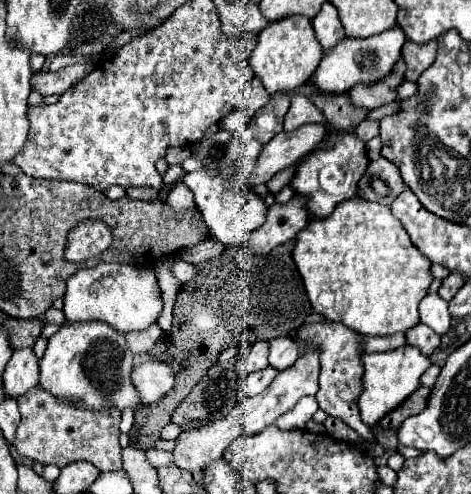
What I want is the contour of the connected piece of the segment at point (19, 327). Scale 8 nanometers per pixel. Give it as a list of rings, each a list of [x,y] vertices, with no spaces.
[[[5,318],[3,330],[9,334],[9,344],[13,350],[19,348],[31,348],[35,344],[35,338],[43,330],[43,320],[21,320],[21,318]]]

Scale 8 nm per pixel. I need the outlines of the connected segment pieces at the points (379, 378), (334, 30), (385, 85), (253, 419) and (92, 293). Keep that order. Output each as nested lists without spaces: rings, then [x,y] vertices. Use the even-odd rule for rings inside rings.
[[[403,346],[379,354],[363,354],[363,364],[365,364],[365,376],[363,376],[365,390],[359,398],[361,420],[367,426],[375,426],[381,418],[385,418],[397,406],[401,406],[421,386],[419,382],[421,374],[431,366],[431,360],[419,348]]]
[[[325,2],[323,8],[319,10],[319,14],[311,20],[315,36],[319,40],[319,44],[329,50],[333,48],[339,40],[345,38],[345,30],[341,26],[341,20],[337,16],[337,8],[331,6],[331,2]]]
[[[389,74],[385,80],[373,84],[373,86],[355,86],[349,90],[349,96],[353,104],[363,106],[363,108],[379,108],[383,104],[389,104],[397,100],[397,88],[405,82],[405,76],[399,74]]]
[[[309,350],[309,354],[305,354],[303,358],[299,358],[291,368],[283,370],[281,374],[277,374],[275,380],[271,382],[271,386],[265,392],[257,394],[257,398],[239,402],[229,416],[213,422],[211,426],[201,426],[197,430],[181,432],[179,438],[177,438],[177,446],[173,450],[175,464],[181,470],[187,470],[191,474],[205,470],[209,464],[213,464],[215,460],[219,460],[223,456],[223,450],[239,434],[259,432],[265,426],[271,426],[279,416],[283,416],[285,412],[289,412],[303,396],[315,396],[317,390],[319,390],[317,376],[319,376],[319,354],[315,350]]]
[[[97,264],[95,268],[79,270],[67,280],[63,302],[63,314],[69,324],[101,320],[121,334],[149,328],[163,308],[155,270],[131,264]]]

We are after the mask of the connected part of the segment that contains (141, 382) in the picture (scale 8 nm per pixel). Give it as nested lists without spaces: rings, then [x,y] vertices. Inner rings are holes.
[[[153,360],[133,368],[133,384],[141,396],[141,402],[153,404],[173,390],[175,372],[165,362]]]

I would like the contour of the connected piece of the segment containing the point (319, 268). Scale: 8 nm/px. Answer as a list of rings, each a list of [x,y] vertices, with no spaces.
[[[361,196],[341,202],[329,218],[309,222],[309,226],[297,234],[293,260],[301,272],[311,306],[321,316],[345,322],[363,336],[387,336],[413,328],[419,322],[417,306],[433,282],[431,262],[413,246],[401,222],[391,214],[391,208]]]

